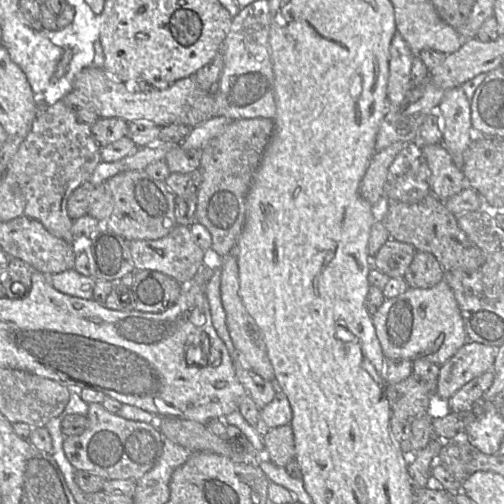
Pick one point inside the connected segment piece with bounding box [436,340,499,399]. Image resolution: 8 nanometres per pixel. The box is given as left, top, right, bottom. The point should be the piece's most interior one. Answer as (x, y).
(473, 359)

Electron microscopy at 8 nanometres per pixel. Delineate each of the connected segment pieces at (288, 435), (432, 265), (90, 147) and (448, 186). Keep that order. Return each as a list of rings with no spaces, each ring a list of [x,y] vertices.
[[[290,424],[266,429],[262,436],[264,456],[273,464],[284,467],[295,457],[293,431]]]
[[[417,251],[403,278],[409,287],[429,289],[443,280],[445,274],[446,272],[434,255]]]
[[[62,100],[42,107],[32,127],[9,162],[4,178],[14,180],[24,198],[24,216],[39,221],[52,235],[72,244],[73,220],[67,213],[72,192],[88,182],[102,161],[100,145],[94,139],[91,125],[79,120]]]
[[[422,144],[422,152],[431,171],[431,194],[446,201],[467,186],[462,169],[455,166],[442,144]]]

